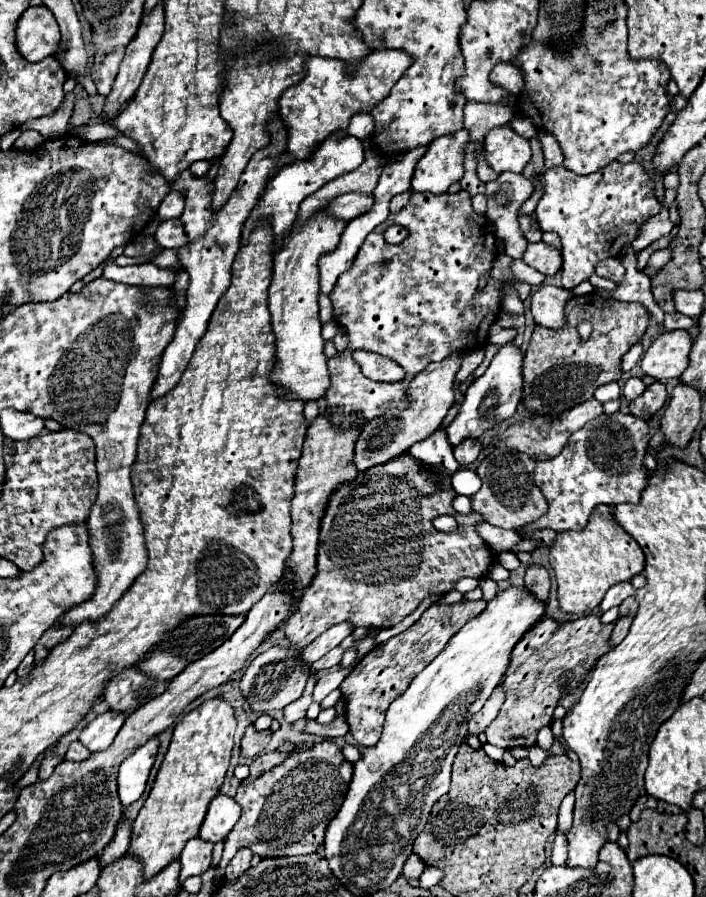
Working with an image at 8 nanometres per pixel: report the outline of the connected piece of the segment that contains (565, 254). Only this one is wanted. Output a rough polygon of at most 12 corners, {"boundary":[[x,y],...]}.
{"boundary":[[638,162],[544,170],[540,230],[572,290],[658,214]]}

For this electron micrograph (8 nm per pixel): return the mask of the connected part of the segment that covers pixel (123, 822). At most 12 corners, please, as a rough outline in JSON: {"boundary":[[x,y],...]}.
{"boundary":[[126,814],[116,826],[114,840],[102,852],[102,866],[120,858],[130,846],[132,822]]}

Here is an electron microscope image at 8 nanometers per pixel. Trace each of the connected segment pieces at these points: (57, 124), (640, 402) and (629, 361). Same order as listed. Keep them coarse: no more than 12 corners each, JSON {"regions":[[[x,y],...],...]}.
{"regions":[[[74,92],[64,98],[56,116],[46,116],[20,126],[38,130],[44,138],[62,136],[72,116]],[[660,382],[646,388],[630,402],[630,414],[654,416],[666,402],[666,388]],[[642,342],[628,350],[622,372],[632,370],[642,356]]]}

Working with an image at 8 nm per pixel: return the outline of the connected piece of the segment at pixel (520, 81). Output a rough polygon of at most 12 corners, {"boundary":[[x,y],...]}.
{"boundary":[[514,64],[492,70],[492,82],[520,96],[524,72]]}

